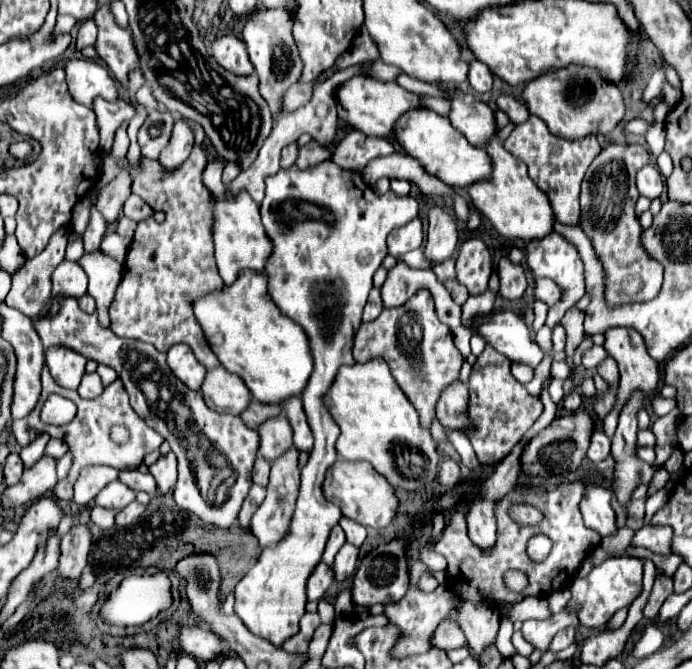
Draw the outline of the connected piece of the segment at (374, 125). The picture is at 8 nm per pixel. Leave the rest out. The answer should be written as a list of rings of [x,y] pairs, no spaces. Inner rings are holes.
[[[352,76],[348,82],[344,82],[338,88],[336,94],[336,108],[338,108],[338,120],[350,126],[352,130],[364,132],[366,136],[390,136],[394,122],[400,114],[406,110],[418,106],[418,94],[406,92],[396,82],[382,82],[370,76]]]

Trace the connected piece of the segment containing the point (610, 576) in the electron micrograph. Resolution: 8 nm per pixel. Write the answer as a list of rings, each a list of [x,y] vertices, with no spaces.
[[[636,556],[604,560],[600,566],[592,568],[592,572],[586,578],[578,578],[572,582],[570,586],[572,598],[566,604],[566,608],[578,610],[580,624],[588,628],[604,628],[604,624],[614,616],[614,612],[630,606],[642,594],[642,566],[644,560]]]

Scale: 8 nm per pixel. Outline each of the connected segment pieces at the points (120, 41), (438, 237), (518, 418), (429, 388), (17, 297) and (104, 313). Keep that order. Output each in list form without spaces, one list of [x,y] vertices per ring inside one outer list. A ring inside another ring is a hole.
[[[108,6],[98,8],[98,12],[94,14],[94,22],[98,26],[98,38],[94,44],[98,56],[106,62],[120,86],[128,88],[128,74],[140,64],[132,32],[118,26]]]
[[[432,208],[432,232],[428,232],[424,258],[438,264],[456,252],[458,222],[442,208]]]
[[[484,348],[484,352],[474,362],[474,372],[470,374],[470,430],[466,432],[468,440],[474,446],[474,452],[484,466],[498,464],[504,456],[510,454],[514,444],[526,434],[526,430],[538,420],[544,406],[540,398],[534,398],[526,388],[510,374],[510,360],[494,348]]]
[[[418,292],[410,304],[402,308],[386,308],[372,322],[362,322],[354,338],[354,360],[368,362],[374,356],[382,356],[390,366],[390,372],[412,406],[420,414],[424,428],[432,426],[436,418],[436,404],[440,394],[458,380],[462,356],[452,342],[452,332],[436,318],[430,292]]]
[[[58,230],[48,246],[44,248],[40,260],[28,260],[12,274],[12,288],[6,296],[6,304],[20,310],[26,316],[38,316],[44,302],[50,298],[50,276],[56,266],[64,260],[68,230]]]
[[[92,252],[84,254],[80,258],[82,268],[86,270],[90,284],[88,284],[88,294],[96,300],[98,306],[98,316],[100,319],[108,320],[108,306],[110,300],[114,298],[118,280],[122,278],[122,264],[104,252]]]

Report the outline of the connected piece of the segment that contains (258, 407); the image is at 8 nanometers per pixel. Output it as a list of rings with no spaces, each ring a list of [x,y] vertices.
[[[252,398],[250,404],[248,404],[248,408],[240,414],[240,418],[242,418],[242,422],[248,428],[256,430],[262,424],[262,420],[266,420],[270,416],[280,416],[280,414],[284,414],[284,412],[282,412],[282,408],[278,404],[262,404],[262,402],[258,402],[258,400]]]

